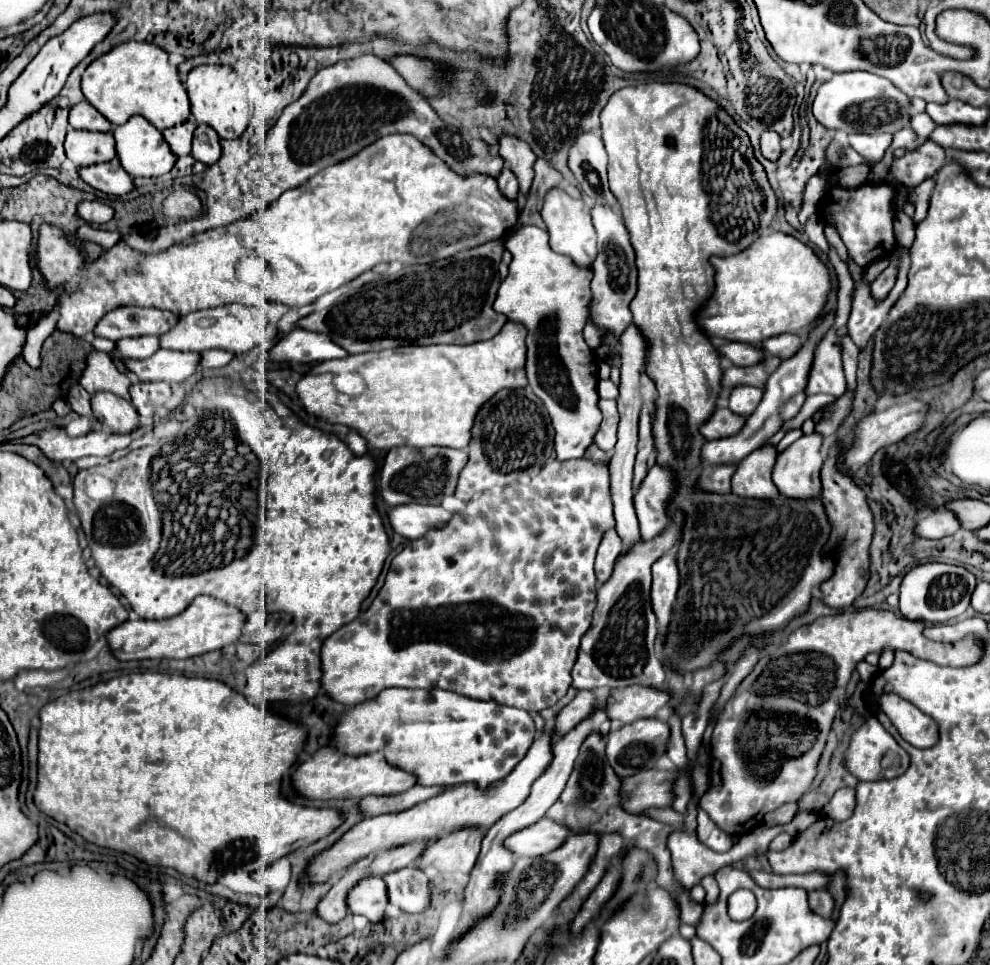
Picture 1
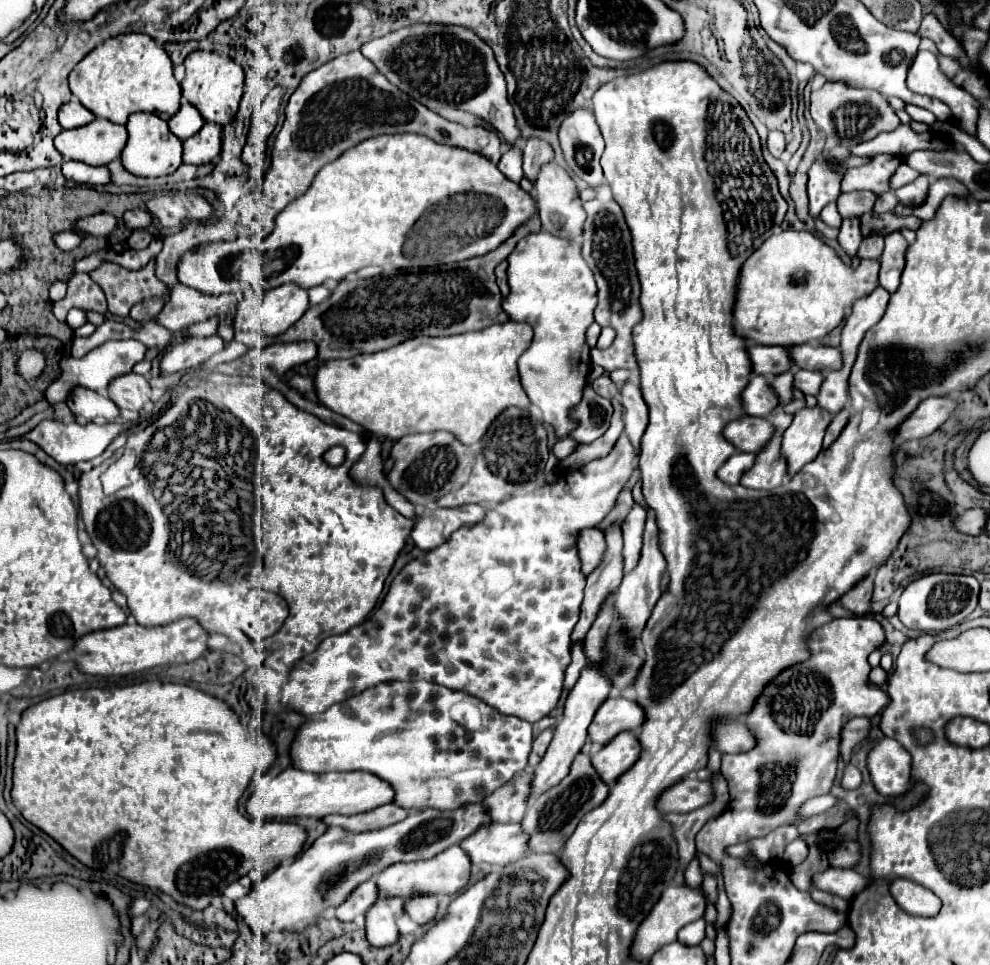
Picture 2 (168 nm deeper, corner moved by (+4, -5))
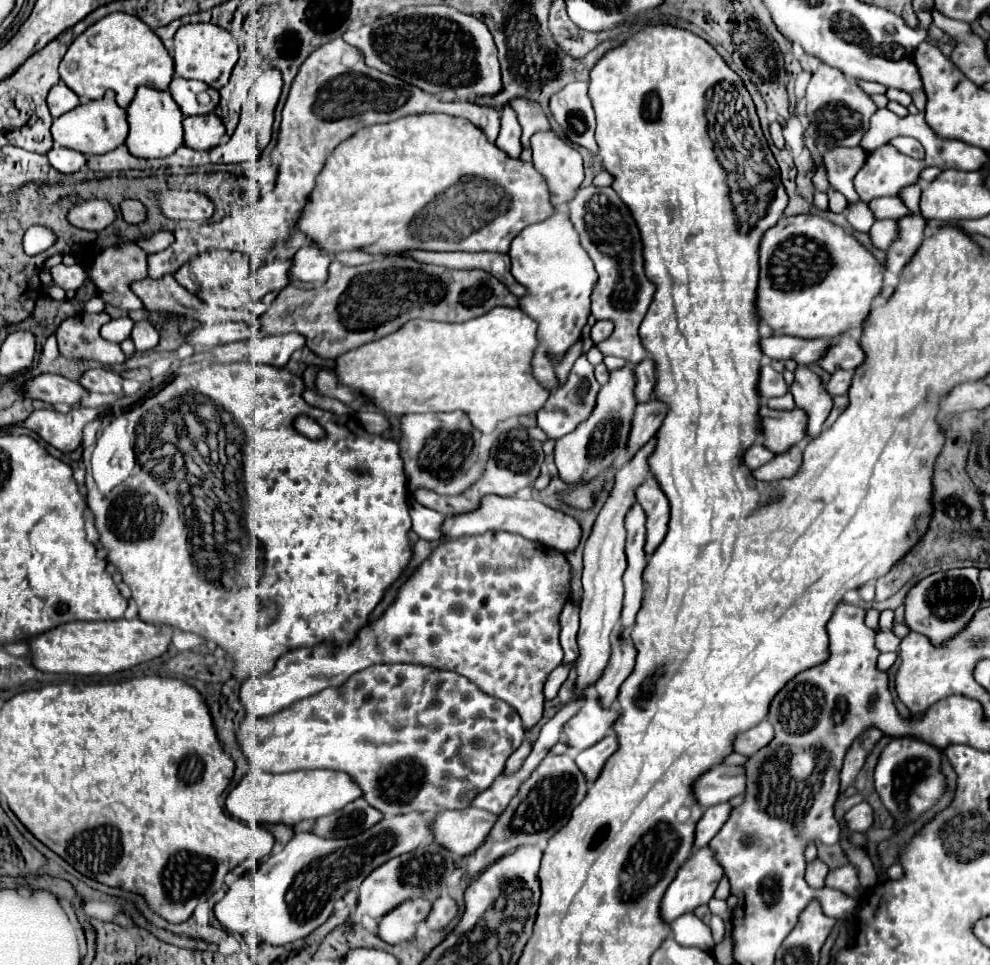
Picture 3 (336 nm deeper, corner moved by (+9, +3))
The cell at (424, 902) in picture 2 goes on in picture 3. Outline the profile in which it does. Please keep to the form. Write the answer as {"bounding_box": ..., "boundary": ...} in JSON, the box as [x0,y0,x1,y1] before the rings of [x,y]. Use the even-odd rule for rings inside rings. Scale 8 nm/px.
{"bounding_box":[425,896,457,930],"boundary":[[[441,896],[433,902],[433,908],[429,912],[429,916],[425,918],[427,926],[433,930],[433,928],[443,928],[445,924],[449,924],[449,920],[457,914],[457,904],[449,898],[449,896]]]}

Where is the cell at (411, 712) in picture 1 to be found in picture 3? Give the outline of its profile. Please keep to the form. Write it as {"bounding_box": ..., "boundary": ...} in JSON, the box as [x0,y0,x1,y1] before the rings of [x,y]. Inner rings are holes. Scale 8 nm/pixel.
{"bounding_box":[239,664,525,814],"boundary":[[[413,664],[371,666],[339,688],[325,688],[317,696],[267,718],[247,716],[239,726],[239,744],[249,764],[273,774],[315,768],[347,772],[363,788],[363,798],[383,814],[411,810],[435,814],[471,806],[471,800],[505,770],[507,758],[523,740],[525,730],[519,714],[507,702],[487,696],[455,672]]]}

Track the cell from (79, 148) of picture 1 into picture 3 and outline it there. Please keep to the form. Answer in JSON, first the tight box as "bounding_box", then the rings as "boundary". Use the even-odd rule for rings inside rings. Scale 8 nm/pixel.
{"bounding_box":[51,92,127,156],"boundary":[[[107,92],[107,96],[103,100],[85,102],[79,108],[57,118],[51,126],[51,134],[53,134],[53,140],[57,146],[77,150],[85,156],[107,154],[125,142],[125,138],[127,138],[127,114],[123,108],[119,108],[115,104],[115,96],[111,96],[111,92]]]}

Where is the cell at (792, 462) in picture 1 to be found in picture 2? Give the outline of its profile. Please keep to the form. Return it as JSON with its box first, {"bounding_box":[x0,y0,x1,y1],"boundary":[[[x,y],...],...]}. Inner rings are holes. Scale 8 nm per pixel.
{"bounding_box":[782,408,832,476],"boundary":[[[802,408],[794,414],[792,424],[784,430],[782,452],[788,460],[788,476],[794,476],[804,464],[812,462],[822,450],[822,438],[832,420],[824,408]]]}

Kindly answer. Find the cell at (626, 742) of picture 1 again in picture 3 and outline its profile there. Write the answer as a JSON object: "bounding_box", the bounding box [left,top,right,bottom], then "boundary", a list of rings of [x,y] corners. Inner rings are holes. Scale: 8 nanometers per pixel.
{"bounding_box":[575,730,619,784],"boundary":[[[611,730],[601,742],[597,742],[595,746],[583,750],[575,760],[579,762],[579,768],[581,772],[587,776],[587,782],[593,784],[599,776],[599,772],[603,770],[605,762],[609,760],[611,754],[615,754],[619,748],[619,742],[617,742],[617,734]]]}

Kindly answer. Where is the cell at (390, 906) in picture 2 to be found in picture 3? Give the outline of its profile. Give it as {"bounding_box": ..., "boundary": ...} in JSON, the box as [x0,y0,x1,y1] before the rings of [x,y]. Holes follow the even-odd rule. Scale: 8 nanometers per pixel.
{"bounding_box":[379,898,431,944],"boundary":[[[409,898],[401,902],[397,908],[389,910],[379,920],[379,938],[387,944],[399,944],[409,940],[415,932],[415,922],[423,920],[431,910],[431,902],[423,898]]]}

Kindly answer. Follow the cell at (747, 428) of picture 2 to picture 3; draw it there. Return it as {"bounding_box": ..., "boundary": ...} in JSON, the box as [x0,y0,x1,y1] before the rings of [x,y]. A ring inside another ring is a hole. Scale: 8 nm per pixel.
{"bounding_box":[759,406,807,452],"boundary":[[[769,406],[759,408],[759,428],[763,446],[771,452],[785,452],[789,446],[805,438],[807,416],[803,410],[771,410]]]}

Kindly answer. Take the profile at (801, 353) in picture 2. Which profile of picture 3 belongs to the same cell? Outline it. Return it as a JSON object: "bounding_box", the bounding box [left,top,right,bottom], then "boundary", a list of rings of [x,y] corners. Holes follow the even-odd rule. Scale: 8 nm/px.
{"bounding_box":[817,336,863,374],"boundary":[[[839,336],[833,340],[833,344],[827,348],[827,352],[817,364],[831,374],[839,368],[855,370],[861,362],[863,362],[863,350],[859,348],[857,340],[849,338],[847,342],[847,336]]]}

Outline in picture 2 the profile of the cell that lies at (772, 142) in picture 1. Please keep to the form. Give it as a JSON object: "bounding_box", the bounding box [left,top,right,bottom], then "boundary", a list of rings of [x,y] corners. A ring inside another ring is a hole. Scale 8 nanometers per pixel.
{"bounding_box":[768,130,786,158],"boundary":[[[774,130],[774,132],[768,134],[768,150],[772,152],[772,156],[778,158],[784,152],[784,146],[786,146],[786,142],[784,142],[784,134],[782,132]]]}

